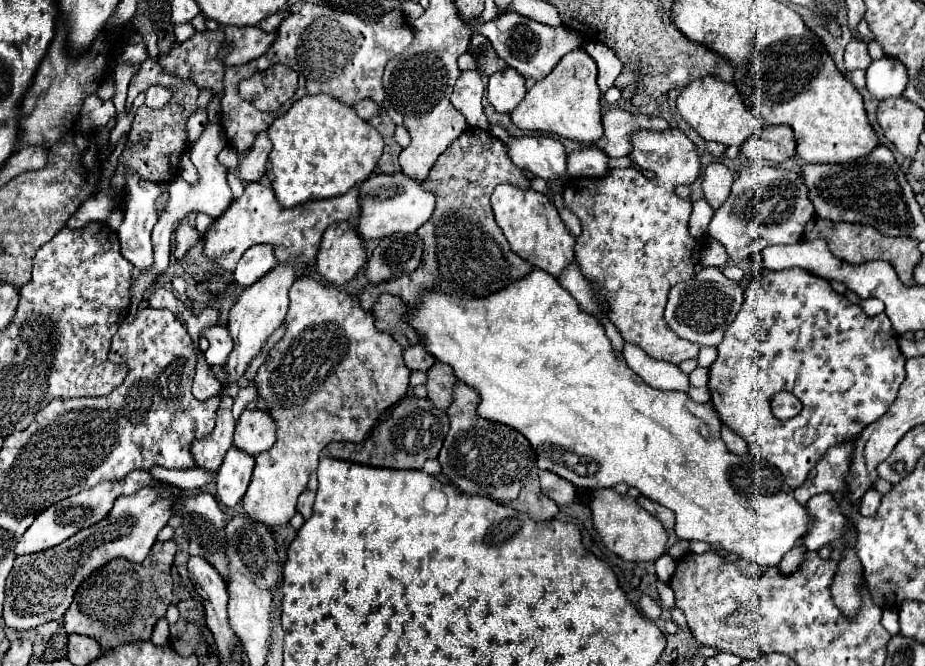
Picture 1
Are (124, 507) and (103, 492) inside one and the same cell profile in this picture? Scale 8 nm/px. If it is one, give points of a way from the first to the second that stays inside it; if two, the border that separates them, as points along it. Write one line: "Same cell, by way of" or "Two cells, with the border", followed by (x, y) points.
Two cells, with the border (72, 537), (77, 535), (82, 529), (87, 529), (104, 519), (104, 517), (107, 517), (118, 497), (133, 495), (145, 486), (154, 485), (156, 482)

